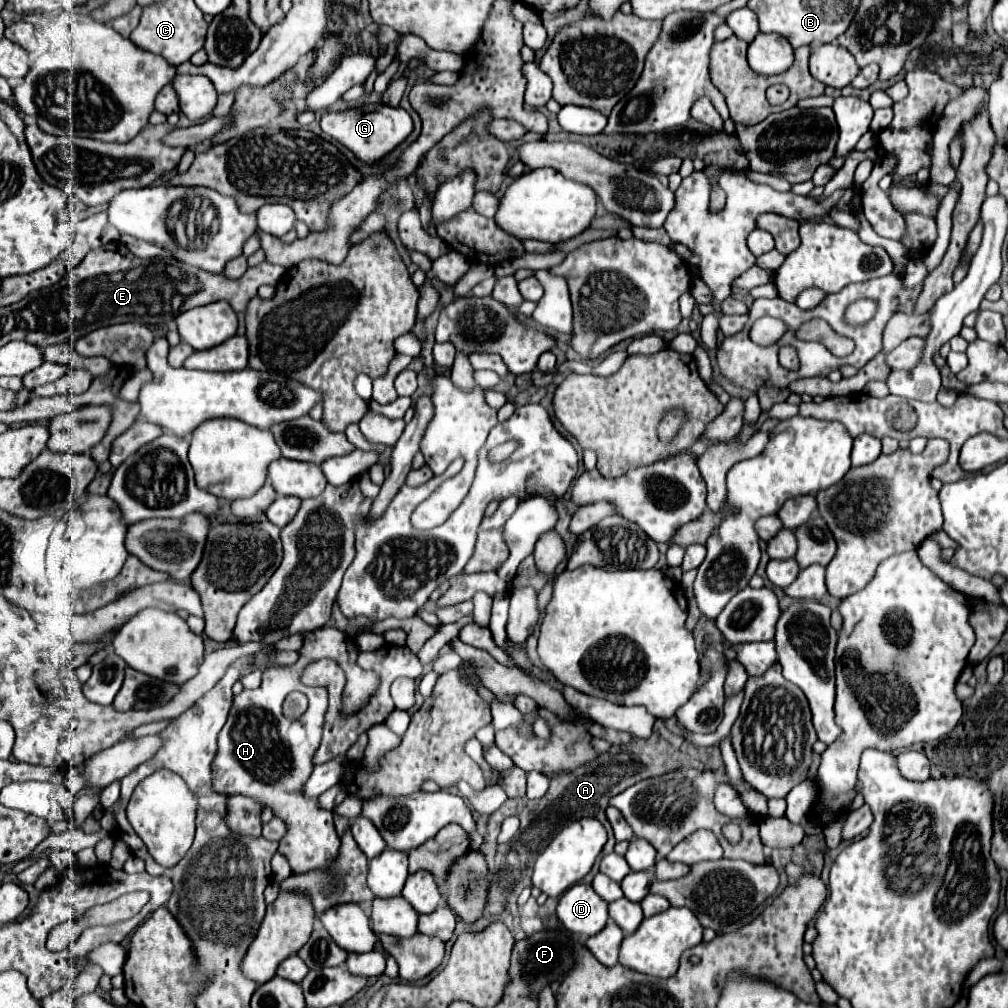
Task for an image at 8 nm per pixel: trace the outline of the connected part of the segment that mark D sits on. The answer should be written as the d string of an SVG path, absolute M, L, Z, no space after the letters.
M580 882L562 894L556 916L568 932L594 936L608 922L608 902L602 900L590 884Z

